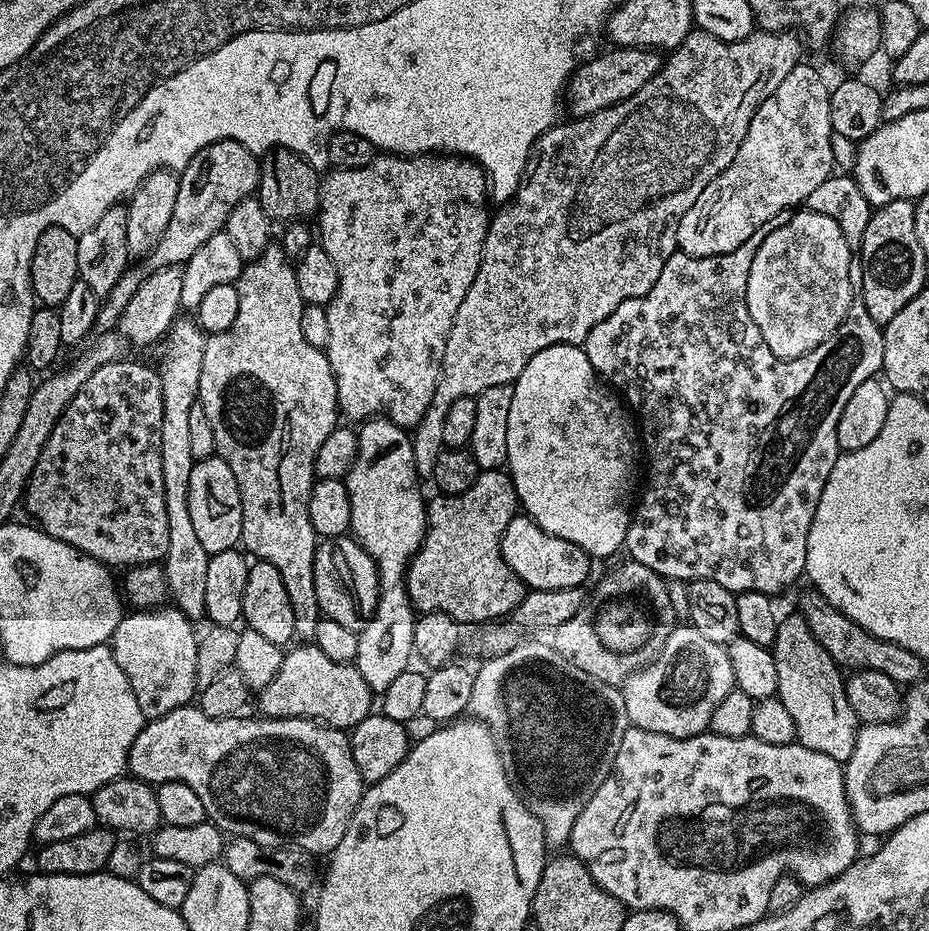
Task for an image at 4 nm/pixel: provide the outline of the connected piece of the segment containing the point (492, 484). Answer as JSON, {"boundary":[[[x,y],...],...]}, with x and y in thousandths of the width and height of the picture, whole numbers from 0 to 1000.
{"boundary":[[[521,505],[516,513],[497,531],[479,533],[469,531],[459,541],[461,548],[461,568],[454,586],[443,599],[437,615],[439,641],[449,658],[479,657],[484,660],[496,672],[512,670],[520,672],[539,664],[550,663],[551,656],[562,647],[566,635],[564,626],[545,608],[540,599],[538,583],[547,560],[558,553],[555,518],[543,505]]]}

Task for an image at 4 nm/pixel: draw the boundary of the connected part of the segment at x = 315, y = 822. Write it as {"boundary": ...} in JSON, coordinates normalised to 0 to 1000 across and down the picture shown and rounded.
{"boundary":[[[199,758],[192,763],[183,763],[183,767],[171,769],[168,773],[159,773],[155,783],[144,793],[144,801],[140,801],[138,811],[137,828],[149,838],[155,838],[161,843],[174,842],[177,840],[200,840],[213,853],[217,866],[222,870],[224,881],[234,889],[250,898],[269,900],[287,911],[324,911],[337,917],[356,917],[368,904],[368,896],[372,896],[372,887],[377,887],[381,870],[385,861],[392,855],[393,840],[390,831],[385,831],[385,823],[381,823],[381,810],[376,792],[367,783],[356,782],[355,779],[342,773],[330,773],[329,771],[274,771],[270,773],[267,767],[255,767],[244,769],[236,773],[226,771],[213,758]]]}

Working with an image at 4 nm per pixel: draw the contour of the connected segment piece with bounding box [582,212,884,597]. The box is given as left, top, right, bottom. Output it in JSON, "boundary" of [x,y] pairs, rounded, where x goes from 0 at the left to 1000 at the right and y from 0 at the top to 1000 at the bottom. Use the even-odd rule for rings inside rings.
{"boundary":[[[848,228],[833,230],[794,269],[786,269],[781,273],[772,275],[744,275],[731,269],[724,271],[723,276],[713,286],[713,294],[708,294],[708,303],[700,307],[695,316],[687,320],[678,320],[657,337],[635,359],[626,371],[629,379],[635,385],[635,393],[639,393],[643,404],[649,406],[671,429],[675,437],[682,444],[687,452],[688,463],[691,465],[691,481],[698,484],[698,521],[693,530],[688,530],[687,540],[680,552],[680,564],[672,579],[675,596],[686,602],[691,608],[704,612],[709,619],[720,624],[736,623],[767,623],[773,629],[781,629],[781,634],[791,636],[819,636],[834,641],[835,636],[848,632],[857,622],[867,618],[868,582],[872,578],[872,565],[876,561],[876,552],[881,550],[881,535],[885,535],[885,526],[889,522],[889,513],[893,513],[893,505],[898,505],[898,496],[902,493],[906,482],[900,474],[900,459],[902,449],[906,449],[906,439],[911,432],[915,432],[915,423],[928,415],[928,410],[940,407],[952,393],[952,354],[932,337],[932,329],[919,321],[914,331],[913,339],[901,353],[898,354],[887,369],[863,383],[854,387],[840,387],[829,378],[829,374],[821,366],[816,350],[812,348],[804,332],[804,300],[807,295],[808,281],[813,271],[822,256],[828,255],[833,247],[847,238]]]}

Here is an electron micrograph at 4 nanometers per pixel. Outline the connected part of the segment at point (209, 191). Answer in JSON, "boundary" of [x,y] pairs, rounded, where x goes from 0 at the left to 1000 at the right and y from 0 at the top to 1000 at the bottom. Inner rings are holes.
{"boundary":[[[236,150],[213,161],[213,165],[209,165],[209,170],[205,170],[205,174],[193,186],[192,192],[192,214],[187,216],[187,230],[183,230],[183,238],[179,242],[177,252],[166,270],[156,276],[157,287],[139,287],[127,299],[118,316],[111,319],[102,342],[104,358],[122,356],[126,351],[133,331],[159,291],[198,285],[209,273],[209,269],[213,269],[213,264],[222,260],[222,256],[238,249],[241,240],[248,234],[248,226],[252,226],[256,217],[272,209],[281,201],[282,186],[277,164],[265,161],[265,157],[254,150]]]}

